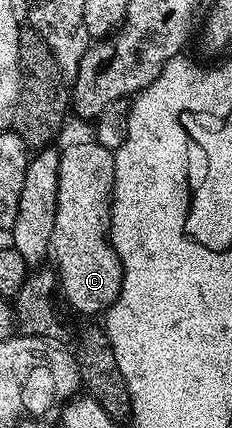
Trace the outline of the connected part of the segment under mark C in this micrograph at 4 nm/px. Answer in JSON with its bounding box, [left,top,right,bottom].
[51,140,123,315]

